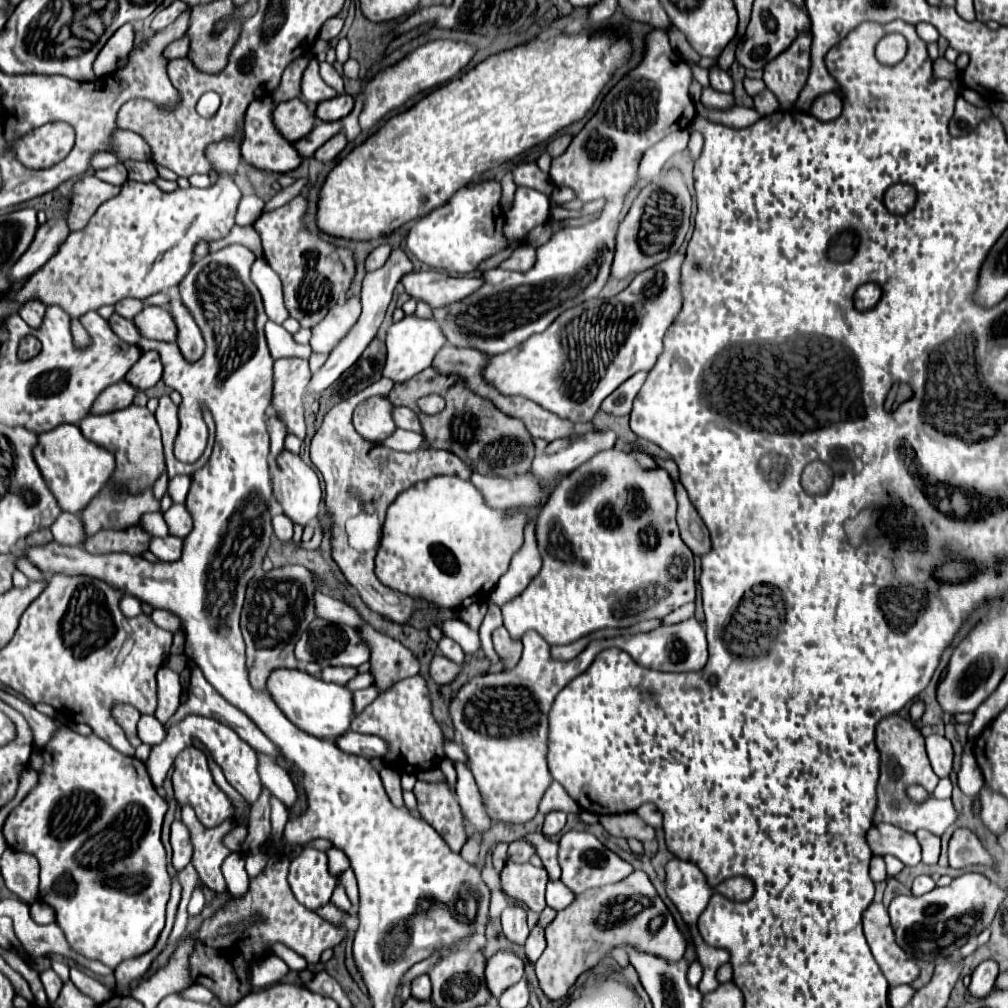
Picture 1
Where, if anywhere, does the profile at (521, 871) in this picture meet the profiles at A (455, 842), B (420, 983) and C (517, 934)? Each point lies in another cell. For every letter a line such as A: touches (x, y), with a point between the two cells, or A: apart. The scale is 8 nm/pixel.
A: apart
B: apart
C: touches (521, 903)

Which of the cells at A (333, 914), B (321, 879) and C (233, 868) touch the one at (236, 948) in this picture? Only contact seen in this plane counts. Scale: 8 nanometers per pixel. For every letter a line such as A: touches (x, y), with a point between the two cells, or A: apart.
A: touches (326, 919)
B: touches (291, 890)
C: touches (246, 892)

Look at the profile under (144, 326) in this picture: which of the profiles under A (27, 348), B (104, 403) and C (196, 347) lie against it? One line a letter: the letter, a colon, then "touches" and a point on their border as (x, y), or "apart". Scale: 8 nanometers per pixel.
A: apart
B: apart
C: touches (176, 324)

